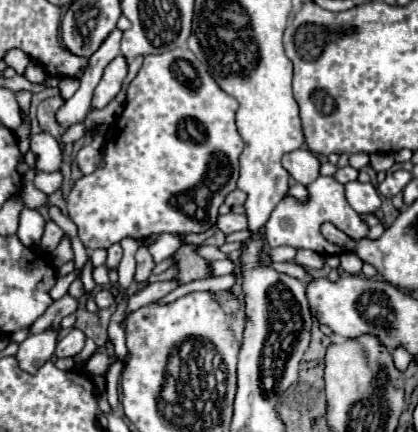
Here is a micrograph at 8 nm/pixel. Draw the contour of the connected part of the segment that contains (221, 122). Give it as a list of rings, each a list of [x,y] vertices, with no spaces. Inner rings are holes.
[[[174,48],[166,54],[144,58],[136,78],[126,88],[126,106],[114,122],[115,139],[104,150],[104,166],[82,176],[70,196],[68,214],[78,226],[78,238],[88,250],[110,248],[126,236],[142,240],[156,232],[204,232],[216,218],[224,198],[236,190],[238,158],[244,142],[236,132],[234,114],[238,102],[228,96],[190,48]]]

